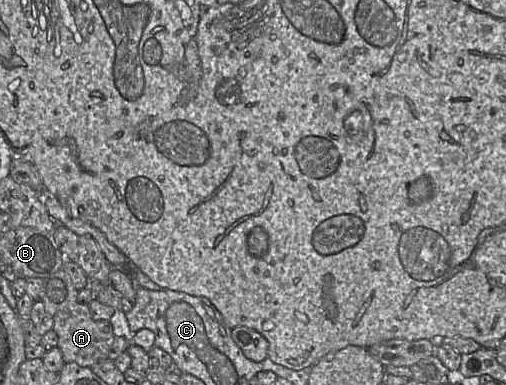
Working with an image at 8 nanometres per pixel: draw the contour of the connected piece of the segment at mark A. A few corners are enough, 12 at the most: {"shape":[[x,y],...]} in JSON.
{"shape":[[62,269],[44,279],[65,363],[109,359],[109,320],[95,321]]}

